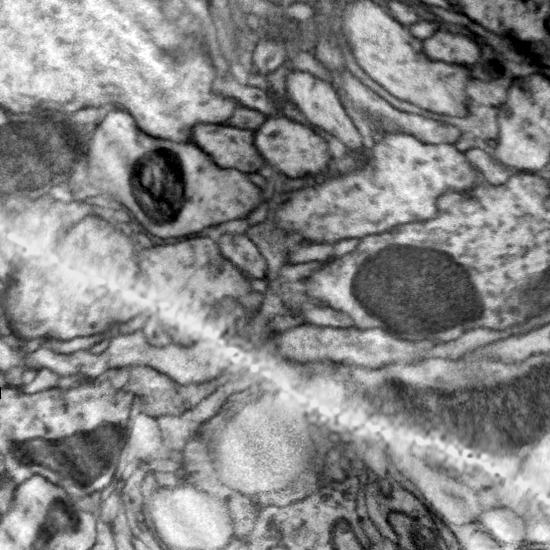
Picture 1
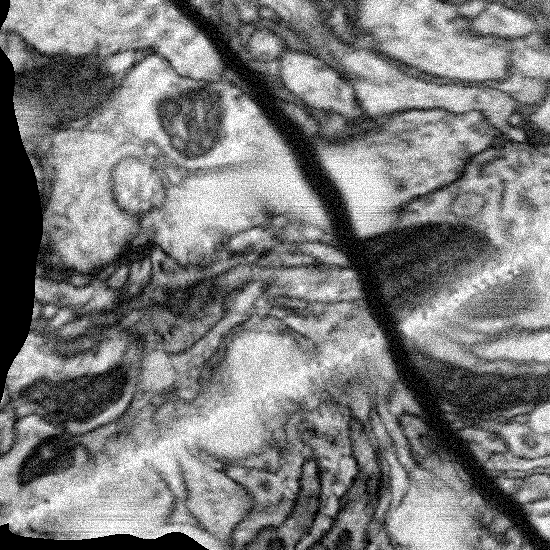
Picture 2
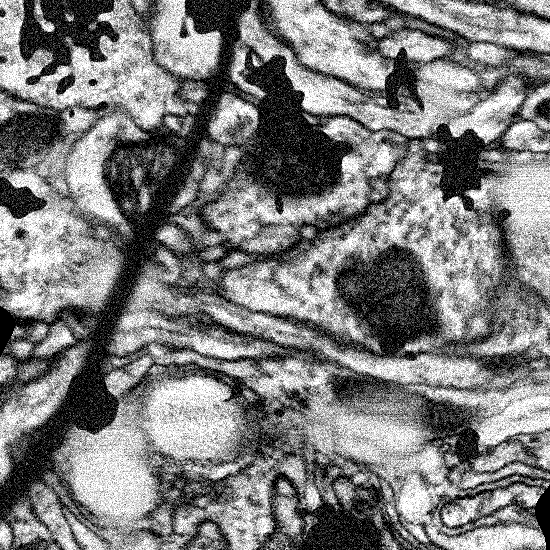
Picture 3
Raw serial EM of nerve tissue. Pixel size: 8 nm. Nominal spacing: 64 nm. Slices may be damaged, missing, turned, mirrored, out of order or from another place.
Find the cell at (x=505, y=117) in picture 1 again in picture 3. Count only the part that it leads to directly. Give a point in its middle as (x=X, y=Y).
(x=480, y=128)

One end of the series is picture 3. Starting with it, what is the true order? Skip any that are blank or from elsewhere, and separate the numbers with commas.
3, 2, 1

